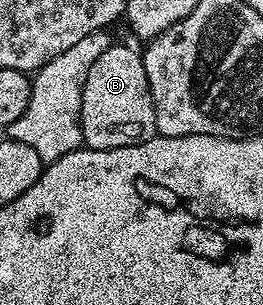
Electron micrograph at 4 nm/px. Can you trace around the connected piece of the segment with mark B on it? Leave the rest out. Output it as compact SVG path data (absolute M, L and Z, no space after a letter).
M113 44L87 73L81 100L83 140L88 150L112 150L140 146L156 137L155 105L145 74L142 53L131 46Z

